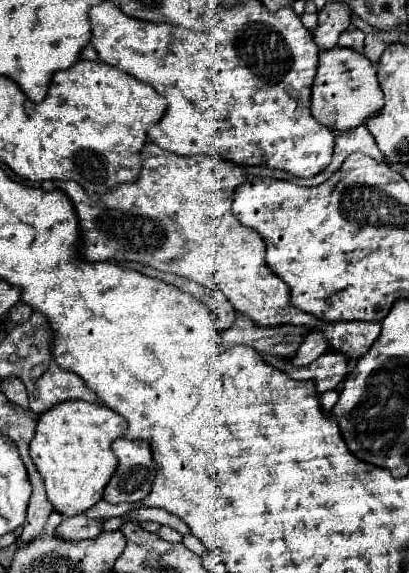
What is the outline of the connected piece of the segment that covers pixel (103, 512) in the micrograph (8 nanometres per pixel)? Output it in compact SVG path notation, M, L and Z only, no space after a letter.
M100 500L100 504L94 506L94 508L88 508L84 512L84 516L88 516L88 518L112 518L112 516L126 514L126 512L130 512L134 508L136 508L136 504L126 504L126 506L120 506L118 504L118 506L112 506L106 500Z

